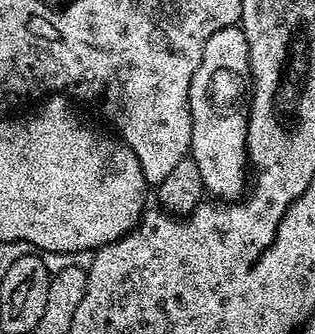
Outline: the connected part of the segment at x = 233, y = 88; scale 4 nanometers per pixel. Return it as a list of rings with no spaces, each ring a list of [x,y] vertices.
[[[241,27],[216,30],[216,34],[212,34],[212,38],[208,38],[208,46],[204,46],[204,58],[200,58],[200,66],[196,66],[196,74],[192,78],[190,87],[192,142],[190,143],[189,159],[196,162],[196,166],[200,170],[200,178],[204,178],[207,193],[218,202],[237,201],[248,188],[246,131],[248,130],[248,109],[251,95],[250,47],[244,38]]]

